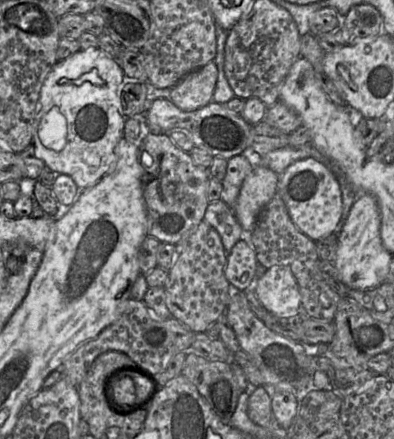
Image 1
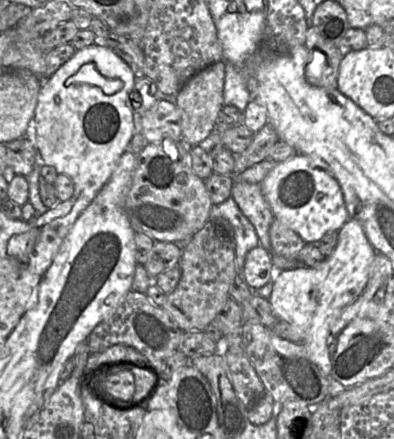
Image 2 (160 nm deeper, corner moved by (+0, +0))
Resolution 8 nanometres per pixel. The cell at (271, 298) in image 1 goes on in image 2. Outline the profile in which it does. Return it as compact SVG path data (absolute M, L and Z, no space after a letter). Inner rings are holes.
M349 218L338 231L337 245L325 260L314 267L287 269L276 273L268 301L278 319L287 323L300 337L312 362L323 376L331 374L327 347L331 326L342 310L364 291L377 251L370 243L362 224Z

